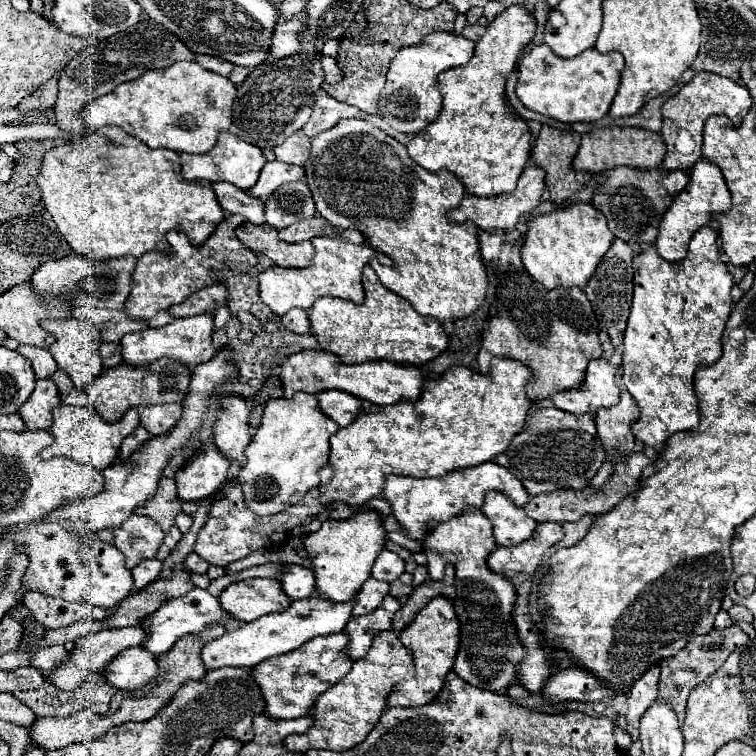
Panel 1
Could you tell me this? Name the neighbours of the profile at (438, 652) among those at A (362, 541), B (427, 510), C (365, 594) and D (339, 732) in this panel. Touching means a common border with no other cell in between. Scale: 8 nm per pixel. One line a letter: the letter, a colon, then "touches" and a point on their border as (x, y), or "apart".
A: apart
B: apart
C: apart
D: touches (413, 667)

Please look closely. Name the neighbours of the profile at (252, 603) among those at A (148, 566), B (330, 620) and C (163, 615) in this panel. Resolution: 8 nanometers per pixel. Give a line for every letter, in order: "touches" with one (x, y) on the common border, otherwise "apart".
A: apart
B: touches (269, 613)
C: touches (223, 608)

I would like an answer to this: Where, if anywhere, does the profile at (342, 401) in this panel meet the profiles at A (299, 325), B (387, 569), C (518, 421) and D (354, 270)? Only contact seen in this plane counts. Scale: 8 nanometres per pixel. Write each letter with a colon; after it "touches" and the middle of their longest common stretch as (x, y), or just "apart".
A: apart
B: apart
C: touches (353, 420)
D: apart

